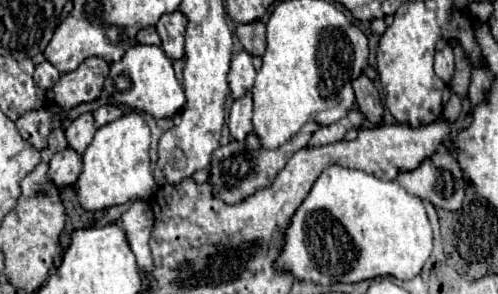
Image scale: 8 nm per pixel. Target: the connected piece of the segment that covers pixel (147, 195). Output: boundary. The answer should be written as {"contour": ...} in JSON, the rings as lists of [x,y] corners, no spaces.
{"contour":[[[138,112],[124,114],[120,120],[98,128],[82,154],[82,166],[76,194],[84,210],[106,210],[130,200],[150,200],[158,190],[150,166],[150,128]]]}

